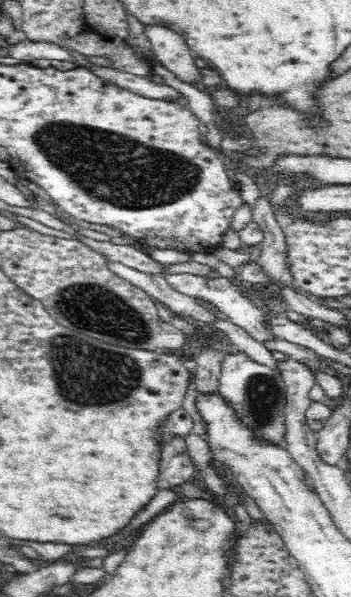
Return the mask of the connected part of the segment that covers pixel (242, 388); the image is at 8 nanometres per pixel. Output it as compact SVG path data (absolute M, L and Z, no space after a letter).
M240 350L225 356L221 362L221 369L222 372L220 372L218 388L216 389L218 394L222 395L222 398L226 399L232 408L235 408L238 418L242 419L246 426L252 427L258 438L266 439L267 442L282 442L280 445L284 445L286 383L278 369L272 369L267 365L260 364L245 351Z

